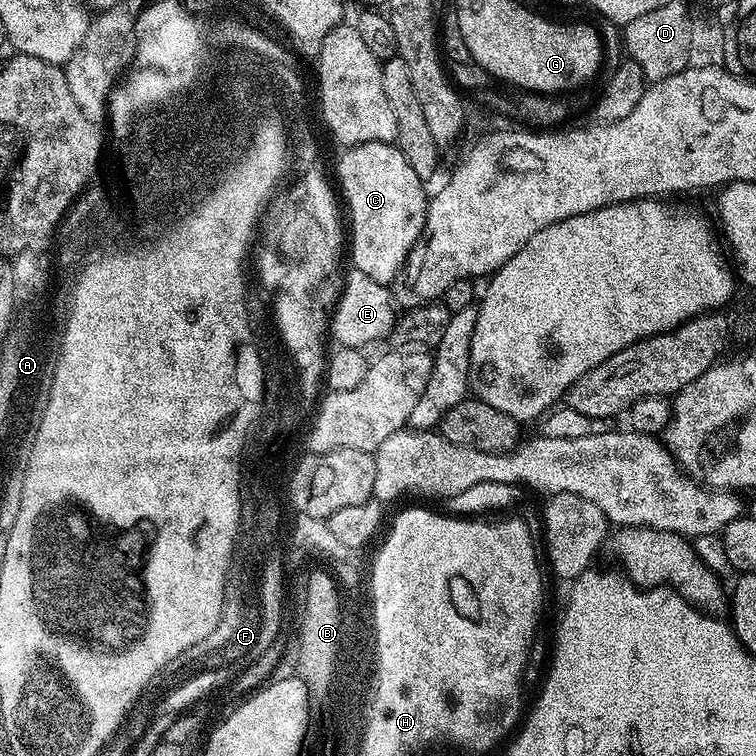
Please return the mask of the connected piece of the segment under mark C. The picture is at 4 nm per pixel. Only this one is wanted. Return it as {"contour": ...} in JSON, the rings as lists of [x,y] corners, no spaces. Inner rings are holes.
{"contour":[[[370,142],[369,144],[357,144],[349,147],[340,156],[336,164],[336,176],[340,179],[339,191],[342,200],[348,203],[346,216],[352,219],[352,236],[350,232],[350,248],[352,244],[352,265],[355,271],[366,274],[366,278],[374,278],[374,282],[391,285],[404,267],[410,250],[418,242],[418,238],[424,229],[426,214],[428,213],[429,193],[424,193],[425,181],[414,174],[410,162],[400,153],[395,143],[383,144],[382,142]]]}

